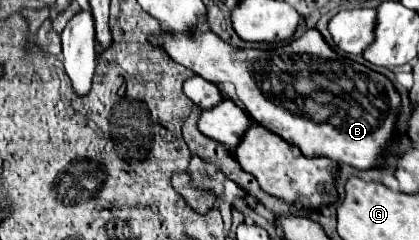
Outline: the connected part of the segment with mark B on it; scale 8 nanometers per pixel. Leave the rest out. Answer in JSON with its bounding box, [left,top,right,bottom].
[150,29,402,169]

